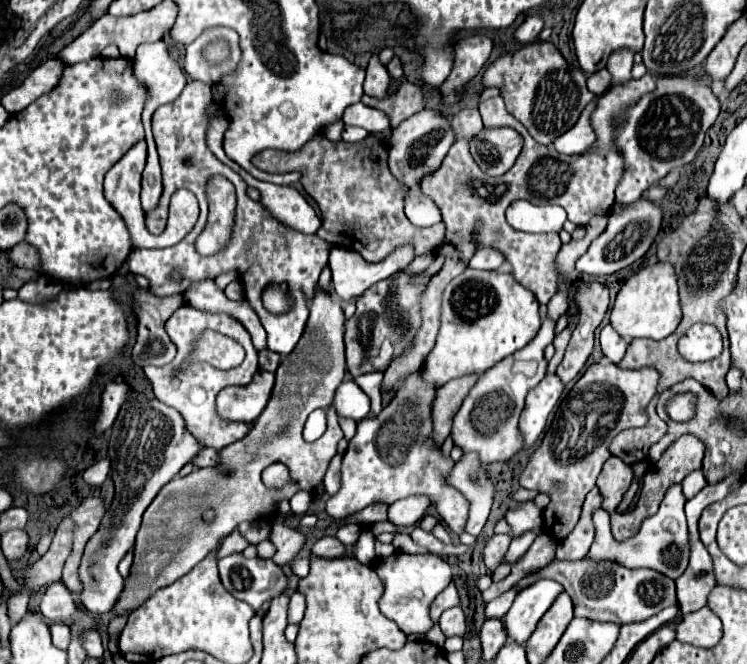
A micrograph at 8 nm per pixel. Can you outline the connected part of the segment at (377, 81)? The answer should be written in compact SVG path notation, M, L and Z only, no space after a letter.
M373 56L369 60L369 66L367 66L365 94L373 96L373 98L387 98L391 94L389 84L391 84L391 76L389 76L387 68L379 62L377 56Z

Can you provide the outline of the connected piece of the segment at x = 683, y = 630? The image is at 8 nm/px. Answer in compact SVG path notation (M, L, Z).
M707 606L683 616L683 620L677 624L677 640L689 642L699 648L713 648L715 644L719 644L721 636L721 620Z

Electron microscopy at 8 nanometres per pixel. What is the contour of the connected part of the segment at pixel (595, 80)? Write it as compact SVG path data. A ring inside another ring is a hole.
M605 68L587 78L587 88L597 96L605 94L609 90L609 86L611 86L611 74Z

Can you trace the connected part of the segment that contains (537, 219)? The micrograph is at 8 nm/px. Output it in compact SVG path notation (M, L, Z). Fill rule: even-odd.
M516 200L506 210L506 219L513 228L523 232L559 232L567 214L556 204L531 204Z

